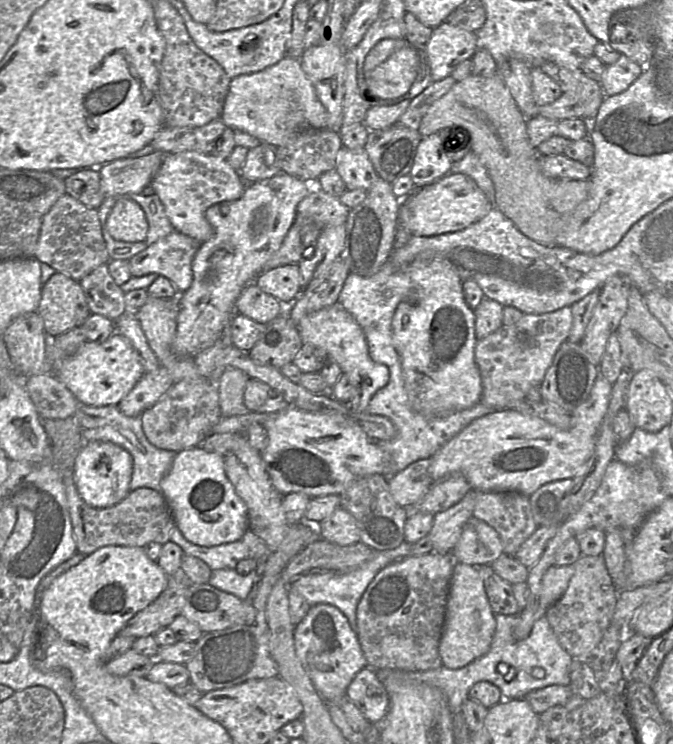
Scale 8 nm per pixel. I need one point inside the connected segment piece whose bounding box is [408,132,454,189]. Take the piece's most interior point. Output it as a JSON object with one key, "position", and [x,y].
{"position":[430,164]}

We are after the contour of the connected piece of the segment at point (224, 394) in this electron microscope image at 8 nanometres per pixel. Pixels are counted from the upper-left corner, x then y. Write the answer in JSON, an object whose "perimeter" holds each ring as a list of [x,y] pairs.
{"perimeter":[[[226,368],[217,382],[222,416],[231,417],[248,413],[244,391],[249,377],[239,369]]]}

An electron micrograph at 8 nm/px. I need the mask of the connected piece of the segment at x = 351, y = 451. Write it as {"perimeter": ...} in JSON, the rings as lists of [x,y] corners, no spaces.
{"perimeter":[[[294,406],[272,413],[263,426],[268,442],[260,456],[276,490],[282,495],[303,493],[309,497],[341,494],[355,480],[371,475],[390,475],[390,458],[352,419],[319,414]]]}

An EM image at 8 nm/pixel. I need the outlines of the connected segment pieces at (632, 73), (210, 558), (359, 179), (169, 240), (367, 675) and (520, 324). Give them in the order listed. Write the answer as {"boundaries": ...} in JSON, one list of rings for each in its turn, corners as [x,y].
{"boundaries":[[[[621,54],[619,59],[611,65],[606,65],[599,82],[603,94],[613,96],[624,92],[644,72],[644,68]]],[[[178,528],[176,529],[176,532],[171,529],[169,541],[173,541],[177,545],[179,545],[182,548],[184,554],[201,559],[212,570],[235,569],[239,561],[249,558],[250,553],[250,549],[247,546],[246,542],[243,541],[243,539],[214,546],[201,546],[187,540]]],[[[342,146],[337,153],[335,169],[348,190],[367,191],[379,178],[365,148],[351,150]]],[[[177,230],[158,239],[129,261],[132,276],[150,273],[168,278],[179,292],[187,290],[193,280],[192,262],[200,242]]],[[[366,666],[353,678],[347,697],[371,724],[381,724],[389,709],[389,697],[376,670]]],[[[566,306],[553,312],[544,314],[523,314],[513,325],[502,325],[498,330],[477,341],[474,358],[478,366],[482,395],[481,402],[495,410],[513,409],[514,405],[526,398],[528,391],[539,386],[553,358],[563,342],[568,339],[572,328],[573,316],[571,307]]]]}

